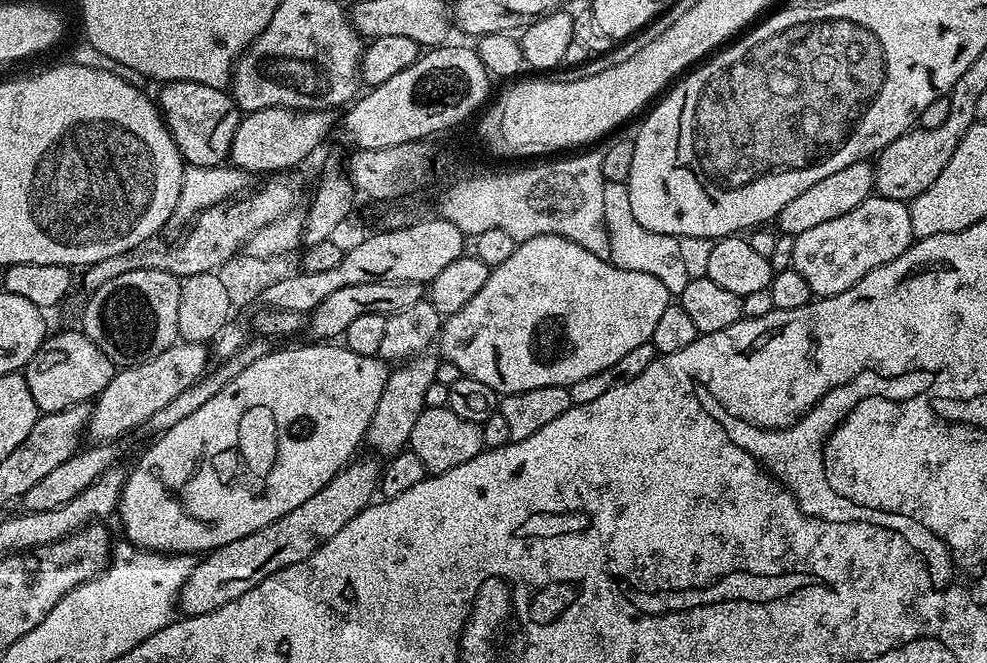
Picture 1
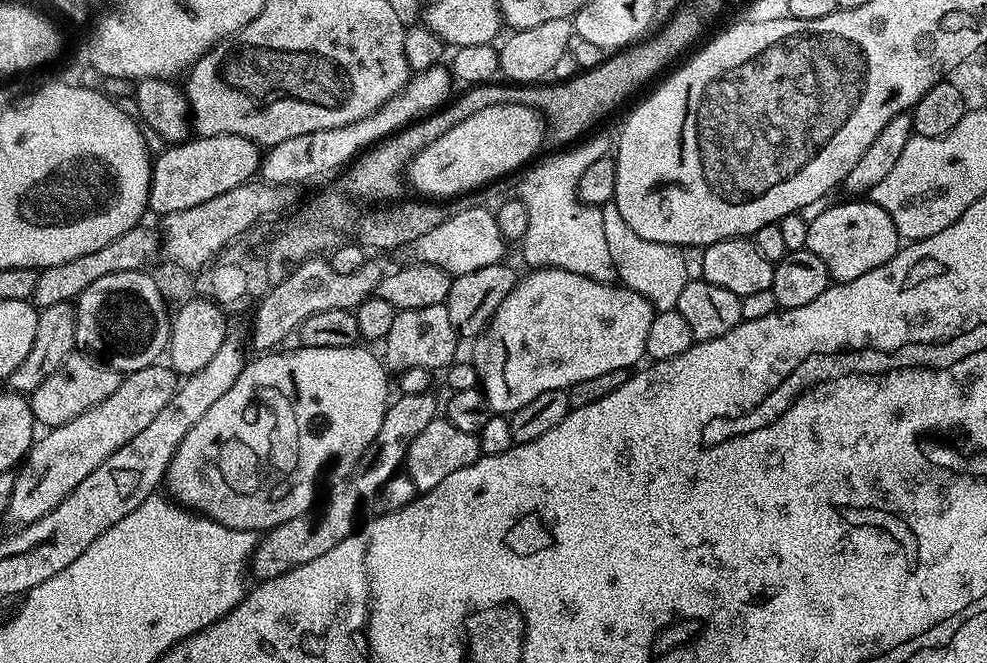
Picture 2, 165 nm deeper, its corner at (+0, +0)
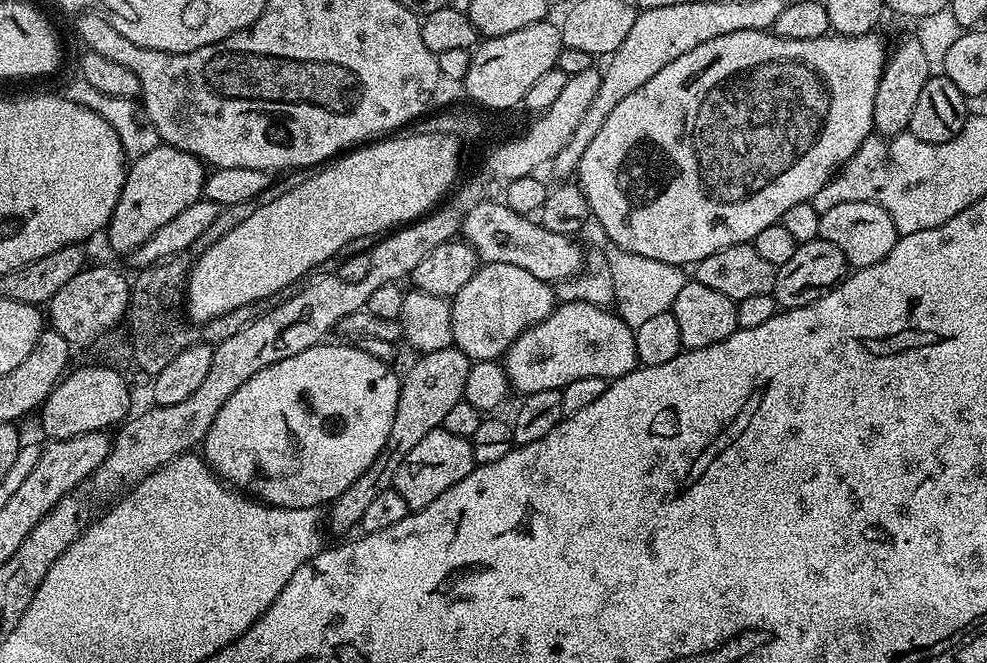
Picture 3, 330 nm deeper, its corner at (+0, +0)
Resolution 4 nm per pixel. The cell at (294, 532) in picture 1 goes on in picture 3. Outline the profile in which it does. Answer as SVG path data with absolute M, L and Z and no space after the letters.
M455 346L426 352L415 357L412 369L403 373L400 381L400 397L398 406L394 410L394 426L390 426L390 438L386 438L386 446L370 462L370 470L350 486L337 500L332 501L326 512L326 524L336 532L348 532L355 529L362 522L363 512L370 507L371 500L379 492L392 487L392 479L406 454L430 434L430 430L441 427L446 418L446 413L464 398L464 387L466 386L466 374L470 374L473 361L468 359L462 350Z

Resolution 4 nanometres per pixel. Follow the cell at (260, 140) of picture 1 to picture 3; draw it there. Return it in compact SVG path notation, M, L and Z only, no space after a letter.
M160 142L149 153L135 157L127 165L122 194L118 194L118 206L114 206L114 214L106 229L109 246L116 252L132 253L139 244L146 242L146 238L155 234L158 226L166 226L166 222L170 222L170 218L182 214L182 210L186 210L186 206L190 206L203 197L205 175L206 165L203 160L199 160L194 154L186 154L186 150L171 148L169 144L163 142Z

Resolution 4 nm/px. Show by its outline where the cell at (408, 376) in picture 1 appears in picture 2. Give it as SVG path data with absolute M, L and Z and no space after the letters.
M447 303L422 306L418 310L406 308L397 311L390 326L390 334L382 341L382 360L389 369L396 368L397 373L410 370L414 366L444 370L457 359L456 340L458 341L458 333L448 317Z

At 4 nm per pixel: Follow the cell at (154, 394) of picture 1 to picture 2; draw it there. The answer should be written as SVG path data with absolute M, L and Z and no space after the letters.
M164 362L134 370L121 379L118 390L114 390L106 402L86 410L86 414L78 414L78 418L62 426L47 429L43 433L45 436L41 435L33 443L15 473L6 519L12 526L23 526L50 514L82 478L94 474L114 450L122 450L134 434L140 433L162 411L162 406L175 394L177 383L176 373Z

